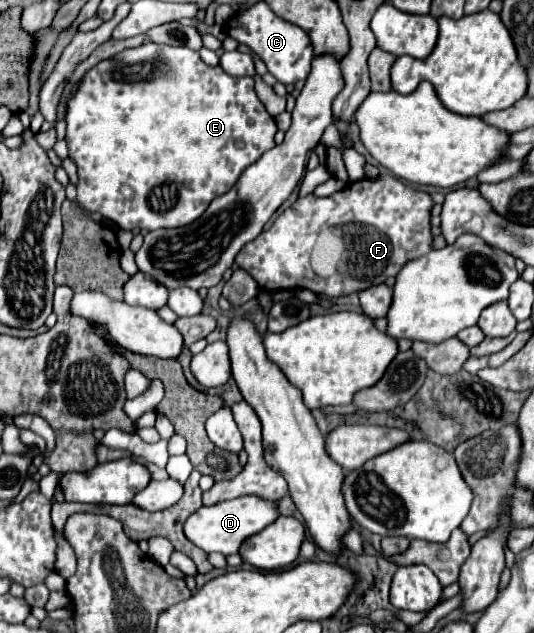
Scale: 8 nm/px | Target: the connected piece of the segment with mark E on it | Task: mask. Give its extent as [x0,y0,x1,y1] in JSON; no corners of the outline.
[67,42,277,230]

